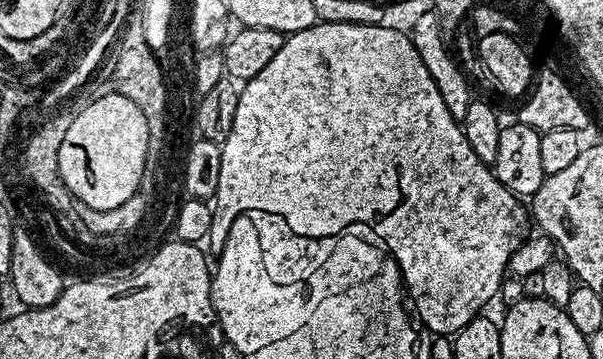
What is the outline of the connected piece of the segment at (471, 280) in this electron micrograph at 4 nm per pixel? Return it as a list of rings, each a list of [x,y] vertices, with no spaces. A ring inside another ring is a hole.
[[[323,21],[286,36],[275,59],[271,59],[271,63],[267,63],[259,75],[240,86],[235,123],[231,123],[231,135],[227,135],[221,145],[219,187],[211,204],[213,218],[207,245],[217,255],[223,251],[231,223],[235,221],[290,221],[295,215],[299,215],[309,227],[337,227],[341,221],[354,221],[356,217],[369,221],[375,232],[381,235],[389,256],[401,270],[404,292],[415,313],[417,308],[416,316],[419,321],[421,316],[422,321],[420,324],[425,324],[433,335],[456,335],[463,327],[467,327],[467,323],[471,323],[471,319],[478,317],[484,310],[481,308],[500,291],[501,284],[507,278],[511,255],[531,233],[531,213],[526,202],[507,191],[507,187],[503,187],[503,183],[499,183],[493,174],[492,168],[484,165],[479,155],[471,151],[471,143],[467,143],[467,135],[463,135],[461,122],[454,119],[451,111],[447,111],[447,103],[443,103],[443,95],[439,95],[439,86],[435,79],[431,79],[410,38],[399,30],[388,30],[381,25]]]

